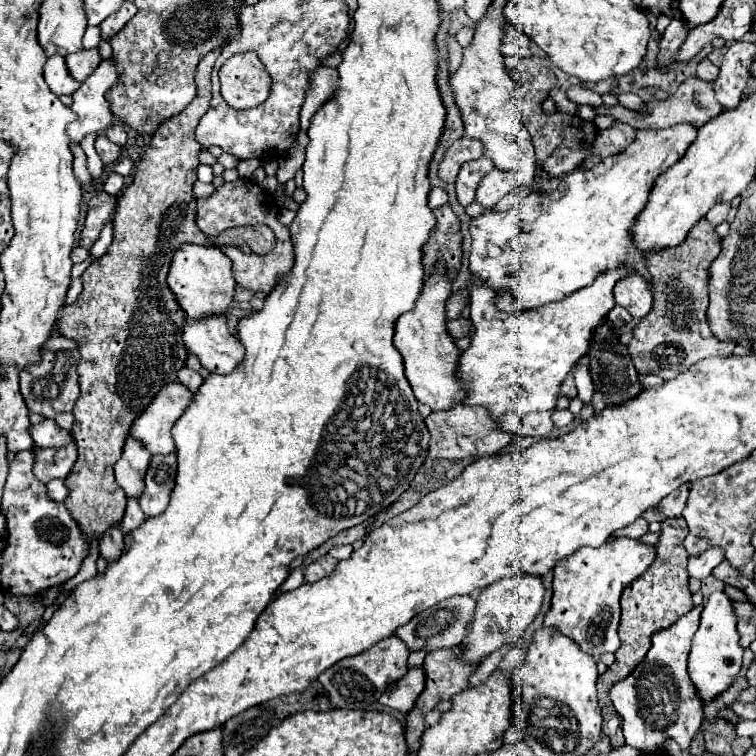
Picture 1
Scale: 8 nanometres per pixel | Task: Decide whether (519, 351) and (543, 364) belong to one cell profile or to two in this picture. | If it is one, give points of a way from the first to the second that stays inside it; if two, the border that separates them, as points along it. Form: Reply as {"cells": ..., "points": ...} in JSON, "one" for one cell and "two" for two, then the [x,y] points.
{"cells":"one","points":[[532,357]]}

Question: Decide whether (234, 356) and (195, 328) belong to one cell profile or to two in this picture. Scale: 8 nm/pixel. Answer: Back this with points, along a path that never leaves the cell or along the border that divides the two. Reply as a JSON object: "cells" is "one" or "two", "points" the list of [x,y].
{"cells":"one","points":[[234,352],[217,347]]}

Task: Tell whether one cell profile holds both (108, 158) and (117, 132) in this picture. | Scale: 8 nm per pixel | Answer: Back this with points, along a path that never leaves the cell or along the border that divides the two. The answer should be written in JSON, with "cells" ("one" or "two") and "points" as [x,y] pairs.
{"cells":"two","points":[[105,132],[107,134],[107,137],[109,137],[109,139],[113,141],[113,143],[117,143],[117,145],[120,145],[122,147]]}

